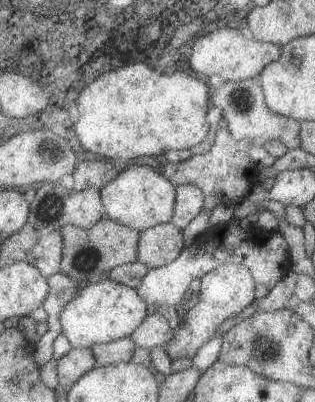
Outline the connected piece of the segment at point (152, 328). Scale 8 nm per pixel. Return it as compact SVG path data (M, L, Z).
M159 313L150 315L144 326L134 333L133 338L140 348L153 349L154 347L168 347L174 342L178 331L172 327L172 323Z

